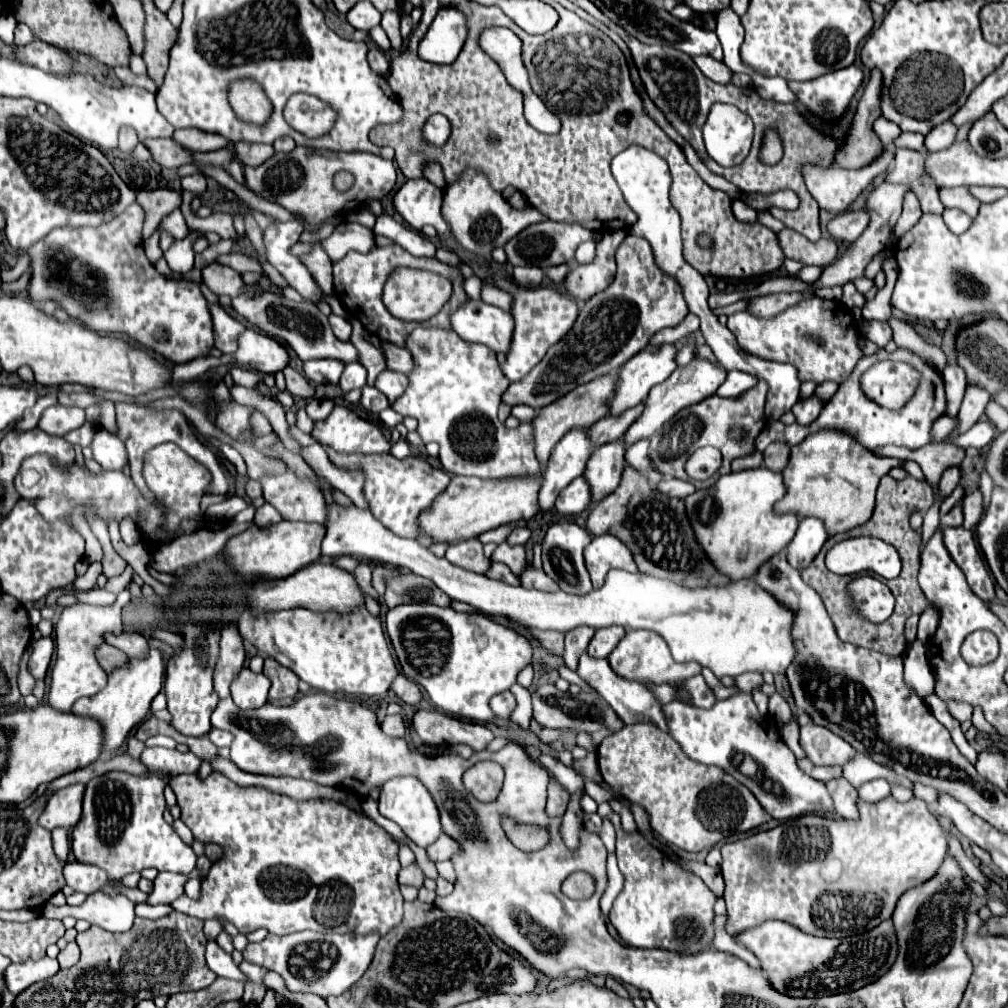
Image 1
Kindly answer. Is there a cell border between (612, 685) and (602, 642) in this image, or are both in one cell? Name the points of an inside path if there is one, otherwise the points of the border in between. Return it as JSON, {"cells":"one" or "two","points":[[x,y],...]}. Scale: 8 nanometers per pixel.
{"cells":"two","points":[[587,651],[588,654],[590,656],[593,656],[594,658],[608,659]]}

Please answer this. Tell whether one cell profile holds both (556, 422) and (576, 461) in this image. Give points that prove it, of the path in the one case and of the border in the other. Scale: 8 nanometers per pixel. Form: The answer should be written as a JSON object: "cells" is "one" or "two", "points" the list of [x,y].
{"cells":"two","points":[[542,468],[549,462],[556,444],[560,442],[563,435],[567,434],[567,431],[571,430],[571,427],[589,427]]}

